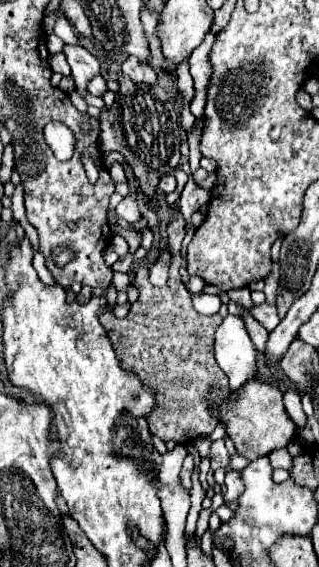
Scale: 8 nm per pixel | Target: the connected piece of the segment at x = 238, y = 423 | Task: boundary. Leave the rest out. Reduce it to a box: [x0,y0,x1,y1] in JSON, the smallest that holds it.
[213,379,295,461]

